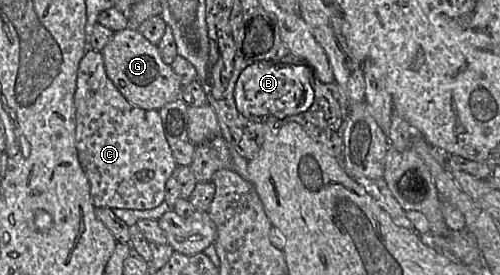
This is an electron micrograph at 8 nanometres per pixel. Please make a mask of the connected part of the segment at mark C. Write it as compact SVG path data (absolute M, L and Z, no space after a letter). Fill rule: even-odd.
M89 50L78 67L75 107L75 144L79 162L90 182L94 206L110 209L148 210L165 201L166 182L177 168L177 163L165 136L157 110L142 110L131 104L115 87L106 73L103 55Z

